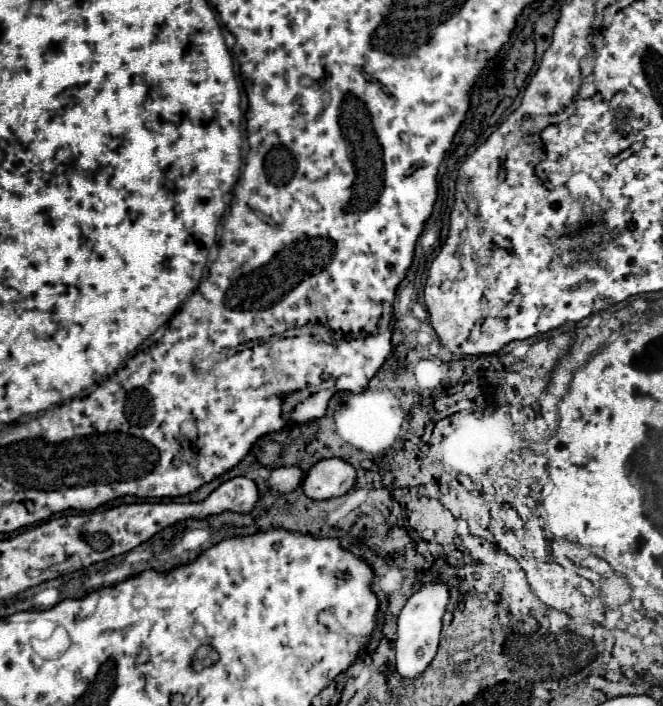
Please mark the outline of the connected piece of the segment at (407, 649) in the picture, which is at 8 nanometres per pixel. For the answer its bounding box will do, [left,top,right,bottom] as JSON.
[396,582,450,678]

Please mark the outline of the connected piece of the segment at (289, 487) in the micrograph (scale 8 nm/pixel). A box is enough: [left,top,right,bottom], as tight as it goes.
[268,468,302,492]

